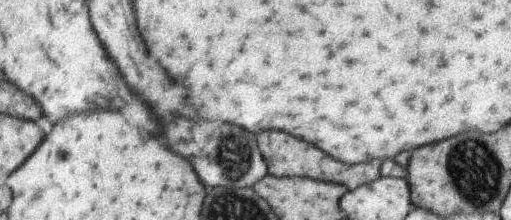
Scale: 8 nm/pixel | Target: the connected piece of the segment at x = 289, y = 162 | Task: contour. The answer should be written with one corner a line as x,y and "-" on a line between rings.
268,129
259,132
256,135
257,149
265,161
267,173
277,177
307,177
318,181
329,181
331,183
344,184
348,190
360,187
375,180
380,176
379,160
371,160
371,162
347,164
345,162
337,162
333,158
329,158
325,152
321,152
319,148
293,138
287,132
279,132
279,130

